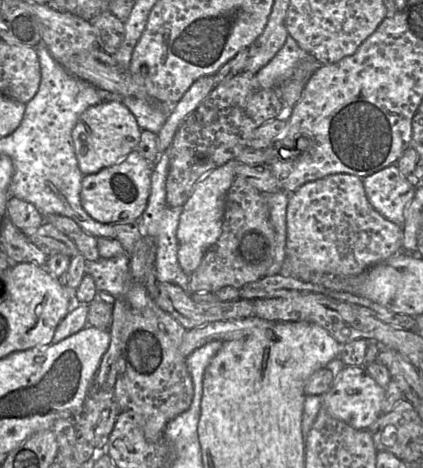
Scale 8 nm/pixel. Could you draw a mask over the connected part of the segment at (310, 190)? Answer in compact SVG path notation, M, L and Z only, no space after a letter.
M337 173L328 175L324 178L307 182L303 184L301 187L299 187L295 192L289 194L289 200L286 210L286 223L287 223L286 258L296 257L316 273L325 273L325 274L339 275L339 276L356 276L366 271L373 265L386 260L394 253L403 251L402 227L386 219L372 207L372 205L367 199L362 179L358 176L351 174Z

